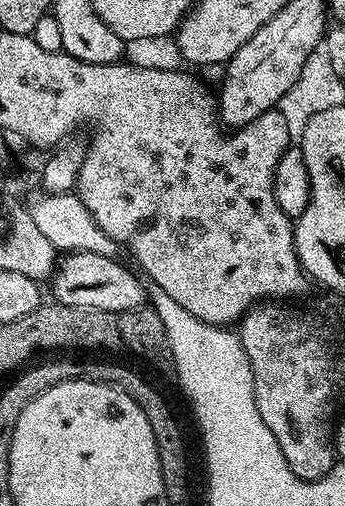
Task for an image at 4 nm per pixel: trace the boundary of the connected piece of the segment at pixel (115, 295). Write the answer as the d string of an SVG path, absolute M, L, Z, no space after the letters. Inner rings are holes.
M92 251L67 253L57 263L52 275L53 301L60 306L77 306L79 310L103 310L119 315L123 310L134 310L143 305L144 286L138 283L139 275L133 269L118 263L117 257L94 255ZM138 277L138 278L137 278Z

